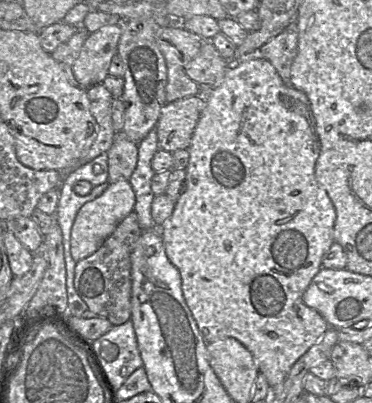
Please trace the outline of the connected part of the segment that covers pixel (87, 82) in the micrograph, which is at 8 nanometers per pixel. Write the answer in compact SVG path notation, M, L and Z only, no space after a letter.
M119 24L106 26L90 33L73 66L78 86L83 89L101 84L109 75L109 67L122 34Z

